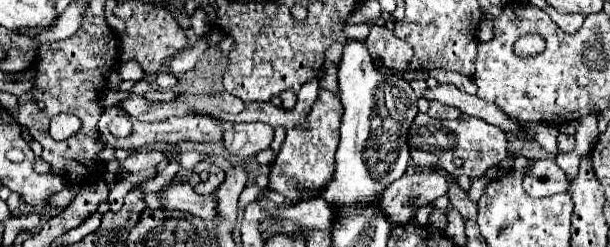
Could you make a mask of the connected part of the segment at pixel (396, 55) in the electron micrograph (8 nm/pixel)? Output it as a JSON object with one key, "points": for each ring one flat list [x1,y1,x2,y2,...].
{"points":[[370,28,370,34,366,38,366,46,370,52,372,62,380,62,382,66,394,68,396,72,410,72,410,60,412,60,412,46,408,46,404,40,398,40,390,30,384,28]]}

